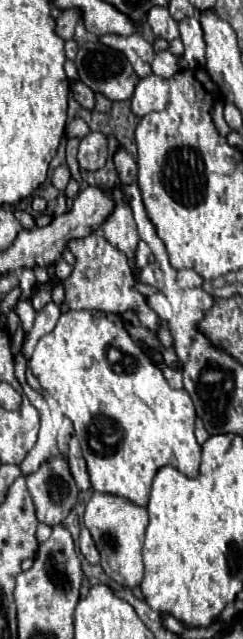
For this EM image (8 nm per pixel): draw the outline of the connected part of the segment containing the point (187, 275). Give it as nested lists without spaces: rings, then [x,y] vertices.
[[[179,270],[177,272],[177,284],[181,288],[197,288],[197,286],[201,286],[201,282],[203,282],[203,278],[193,270]]]

